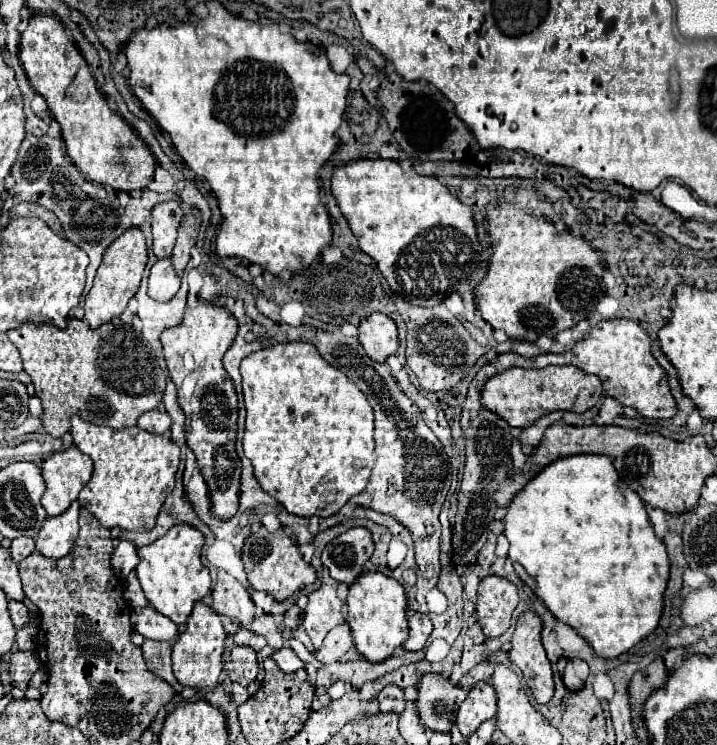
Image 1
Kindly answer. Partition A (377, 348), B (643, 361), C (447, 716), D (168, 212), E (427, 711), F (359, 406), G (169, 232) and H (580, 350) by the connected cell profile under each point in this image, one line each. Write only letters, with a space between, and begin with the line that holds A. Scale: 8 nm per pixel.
A
B H
C E
D G
F

